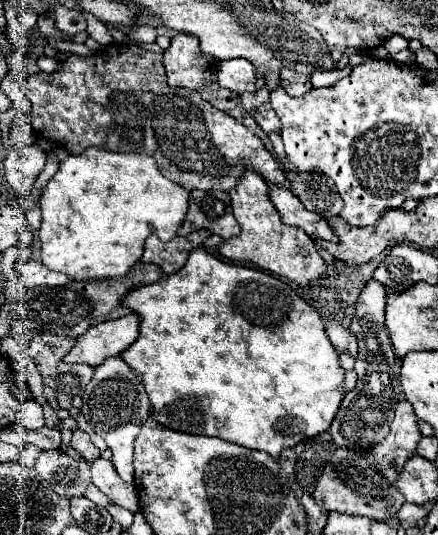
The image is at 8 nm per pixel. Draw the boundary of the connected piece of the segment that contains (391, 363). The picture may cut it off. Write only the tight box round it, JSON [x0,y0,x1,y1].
[329,279,401,449]

